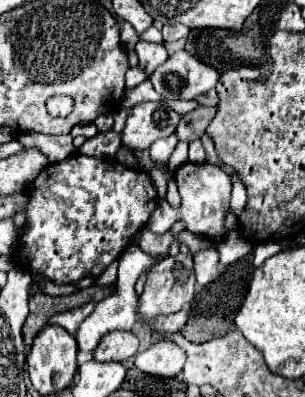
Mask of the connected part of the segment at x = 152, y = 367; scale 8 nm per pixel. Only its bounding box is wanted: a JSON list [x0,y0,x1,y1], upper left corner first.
[135,340,185,378]

